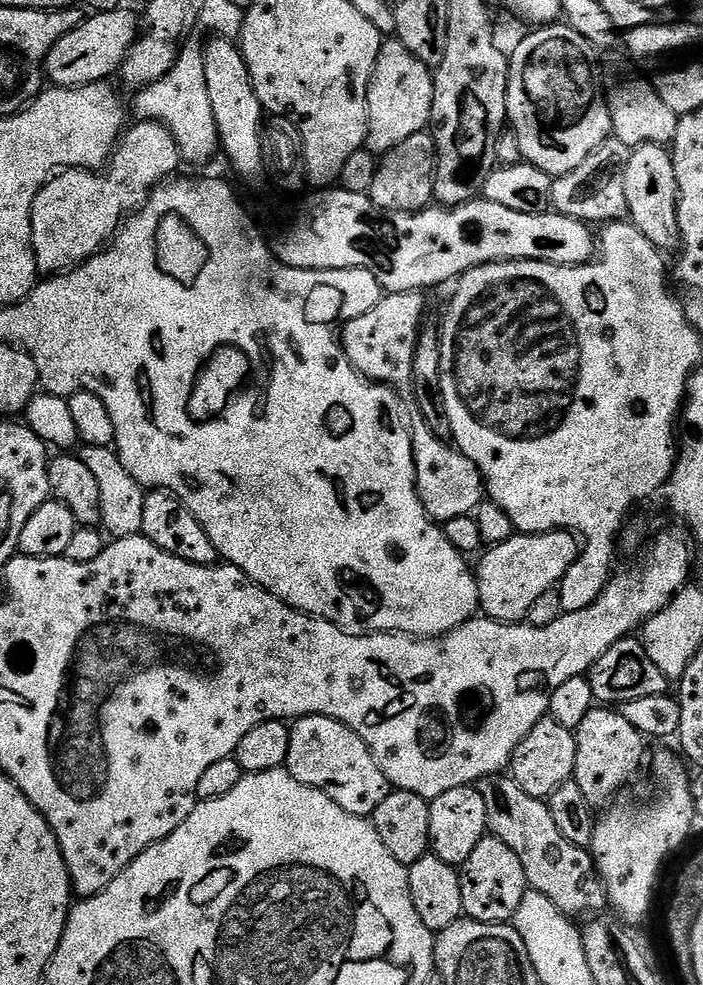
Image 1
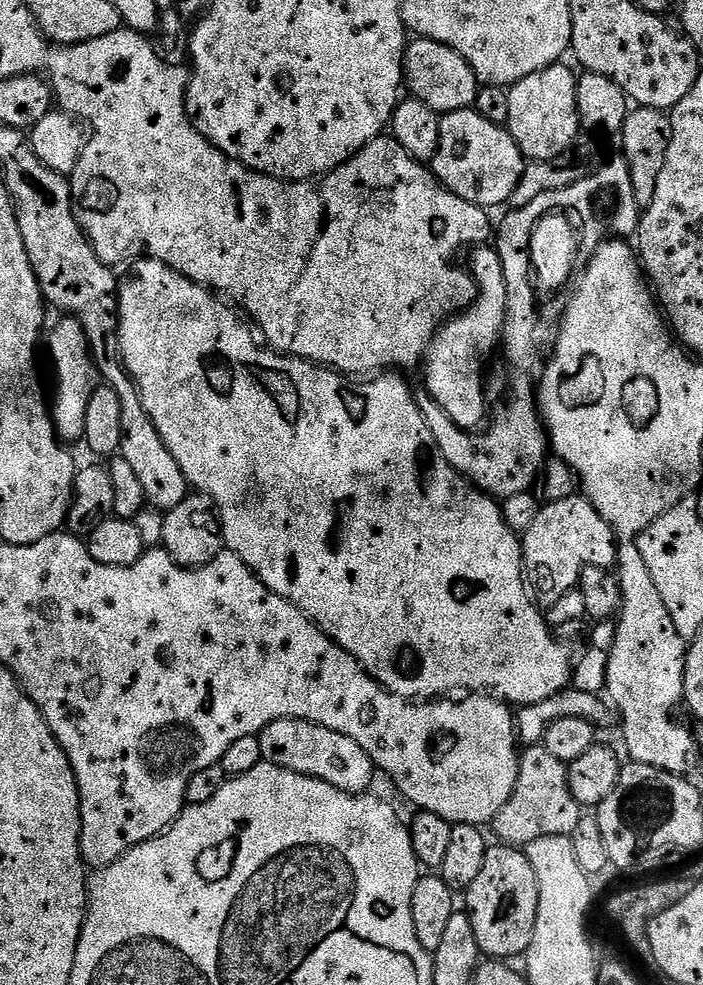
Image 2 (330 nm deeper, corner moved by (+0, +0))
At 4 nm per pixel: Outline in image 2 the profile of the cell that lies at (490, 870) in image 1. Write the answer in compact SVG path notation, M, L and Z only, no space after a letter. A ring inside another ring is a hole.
M489 847L478 878L466 889L466 911L481 953L508 962L513 959L511 956L523 957L534 938L534 922L538 922L538 878L519 847L499 847Z

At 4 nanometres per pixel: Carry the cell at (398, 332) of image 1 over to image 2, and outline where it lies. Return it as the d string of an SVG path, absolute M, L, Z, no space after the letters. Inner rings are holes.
M616 158L609 164L608 161L601 163L595 174L582 178L582 182L574 182L574 186L566 186L566 190L550 190L550 194L538 194L538 198L534 198L534 202L529 202L527 206L508 210L504 221L495 229L494 247L502 262L508 303L502 353L504 352L509 364L508 381L496 400L496 409L491 409L487 427L477 431L460 429L439 408L434 398L424 394L418 400L422 414L434 434L436 445L440 447L448 465L493 498L529 491L539 478L544 461L550 456L548 429L544 427L540 415L534 376L532 380L532 371L536 368L536 308L532 305L534 275L531 236L536 223L547 214L573 214L572 212L580 212L578 224L582 229L582 252L585 257L591 258L609 234L616 238L635 237L640 227L642 209L638 198L634 198L628 163L623 158Z

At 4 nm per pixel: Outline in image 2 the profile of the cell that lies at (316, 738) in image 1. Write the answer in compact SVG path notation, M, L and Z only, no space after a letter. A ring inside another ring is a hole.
M275 720L260 731L262 757L269 764L276 764L303 776L313 776L343 792L364 794L372 784L374 765L372 759L346 734L338 734L326 726L311 724L309 720Z

